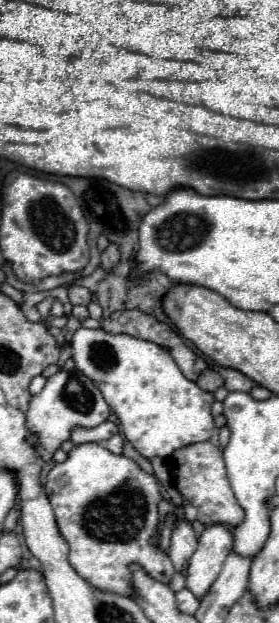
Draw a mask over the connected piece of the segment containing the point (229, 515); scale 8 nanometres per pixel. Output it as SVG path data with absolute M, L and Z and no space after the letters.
M210 442L188 444L186 448L180 448L170 458L166 458L166 466L168 466L168 472L172 468L172 482L174 482L176 490L182 494L182 498L198 508L198 522L202 522L204 526L214 524L214 522L238 526L242 522L244 512L238 506L234 492L228 484L226 466L224 466L224 458L222 458L220 448L216 448Z

